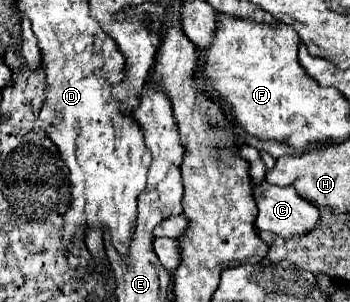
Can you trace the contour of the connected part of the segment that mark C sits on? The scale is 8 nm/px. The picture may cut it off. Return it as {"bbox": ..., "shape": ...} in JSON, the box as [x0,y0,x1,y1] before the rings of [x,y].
{"bbox":[253,183,321,239],"shape":[[[263,183],[261,187],[253,187],[253,191],[255,191],[255,199],[257,199],[257,209],[259,209],[255,225],[261,231],[271,231],[283,239],[293,239],[293,237],[311,233],[321,219],[319,209],[313,207],[311,203],[305,203],[305,199],[301,199],[297,195],[295,187],[273,187],[269,183]]]}

